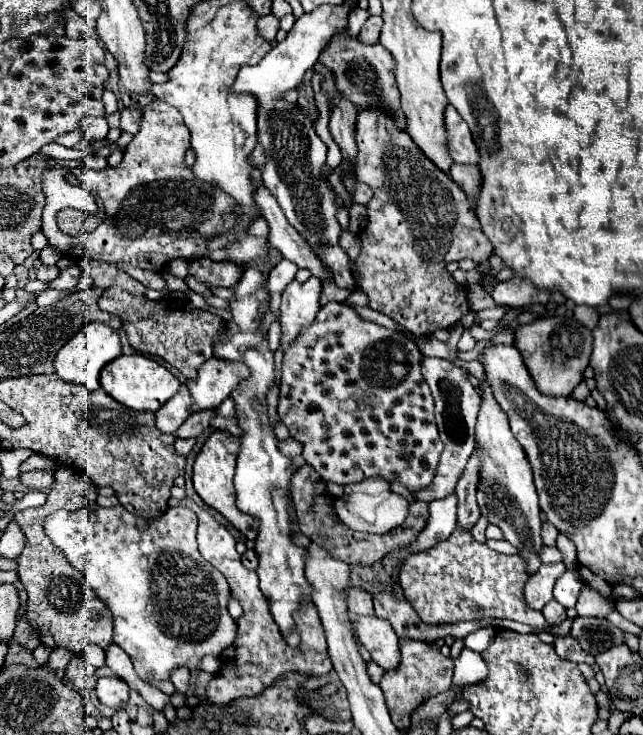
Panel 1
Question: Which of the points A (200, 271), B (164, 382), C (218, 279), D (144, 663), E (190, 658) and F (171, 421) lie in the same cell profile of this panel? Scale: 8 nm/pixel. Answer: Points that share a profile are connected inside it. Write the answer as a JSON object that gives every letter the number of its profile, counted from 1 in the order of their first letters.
{"A":1,"B":2,"C":1,"D":3,"E":3,"F":4}

